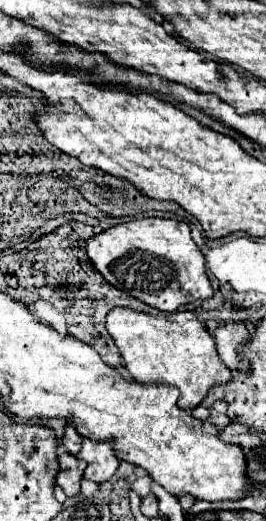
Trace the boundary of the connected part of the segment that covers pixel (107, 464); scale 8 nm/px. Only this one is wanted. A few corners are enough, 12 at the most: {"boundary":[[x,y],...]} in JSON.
{"boundary":[[85,438],[77,458],[83,476],[107,482],[119,466],[113,442]]}

